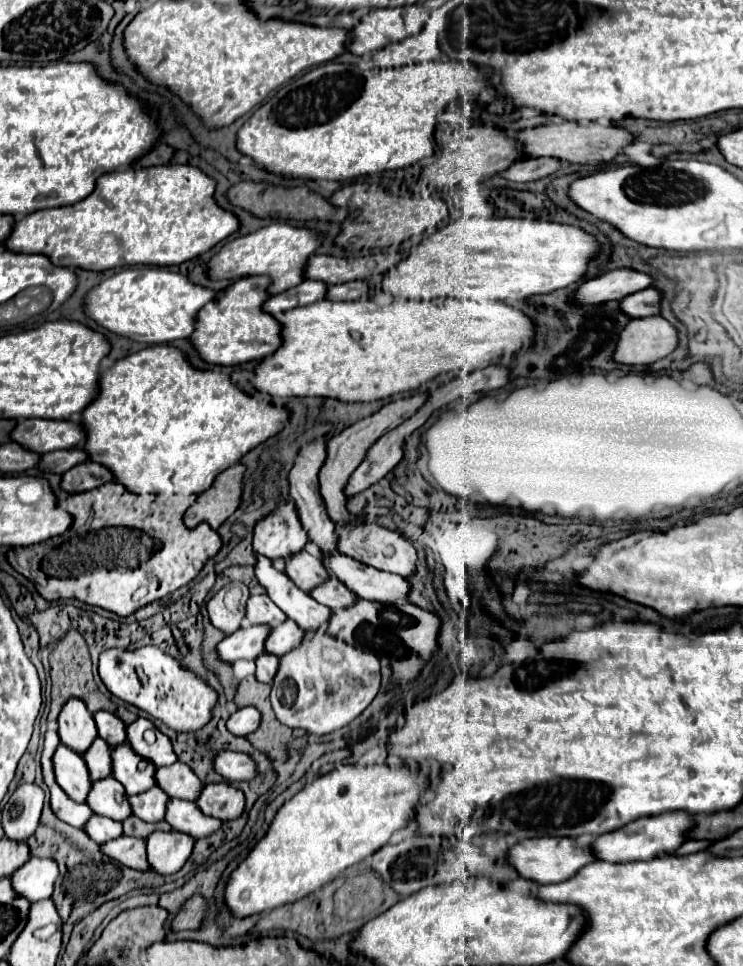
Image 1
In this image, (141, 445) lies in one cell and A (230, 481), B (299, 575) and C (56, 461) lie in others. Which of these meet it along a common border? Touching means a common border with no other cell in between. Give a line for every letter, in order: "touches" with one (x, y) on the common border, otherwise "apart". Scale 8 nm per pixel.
A: touches (218, 475)
B: apart
C: touches (86, 452)

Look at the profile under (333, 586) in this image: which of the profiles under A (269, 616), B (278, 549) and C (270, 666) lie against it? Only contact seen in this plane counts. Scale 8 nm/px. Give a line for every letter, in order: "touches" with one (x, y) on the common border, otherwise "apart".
A: apart
B: apart
C: apart

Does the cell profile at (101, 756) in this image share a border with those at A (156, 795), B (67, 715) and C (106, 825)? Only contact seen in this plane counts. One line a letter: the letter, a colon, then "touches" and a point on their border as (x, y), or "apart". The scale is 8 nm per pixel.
A: apart
B: touches (90, 745)
C: apart

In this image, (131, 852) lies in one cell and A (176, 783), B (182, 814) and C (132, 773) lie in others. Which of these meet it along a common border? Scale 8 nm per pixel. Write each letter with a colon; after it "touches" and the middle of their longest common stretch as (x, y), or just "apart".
A: apart
B: apart
C: apart

